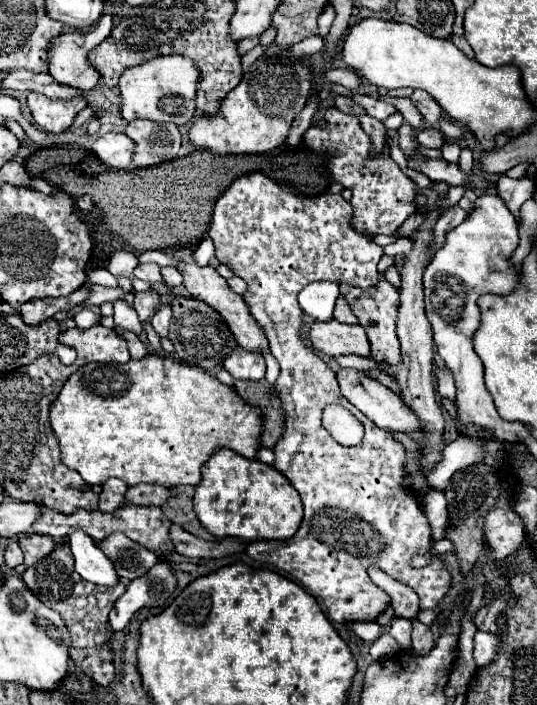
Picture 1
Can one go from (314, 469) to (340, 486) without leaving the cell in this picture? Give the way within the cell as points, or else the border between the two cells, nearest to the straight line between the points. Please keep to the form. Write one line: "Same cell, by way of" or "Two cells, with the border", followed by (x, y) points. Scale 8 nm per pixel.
Same cell, by way of (337, 490)

